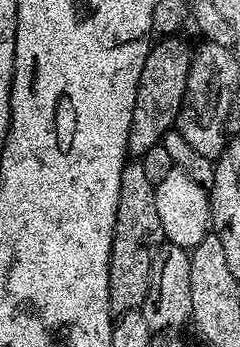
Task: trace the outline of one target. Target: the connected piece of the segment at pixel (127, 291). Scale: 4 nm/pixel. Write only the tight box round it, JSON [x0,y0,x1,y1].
[109,160,165,315]

